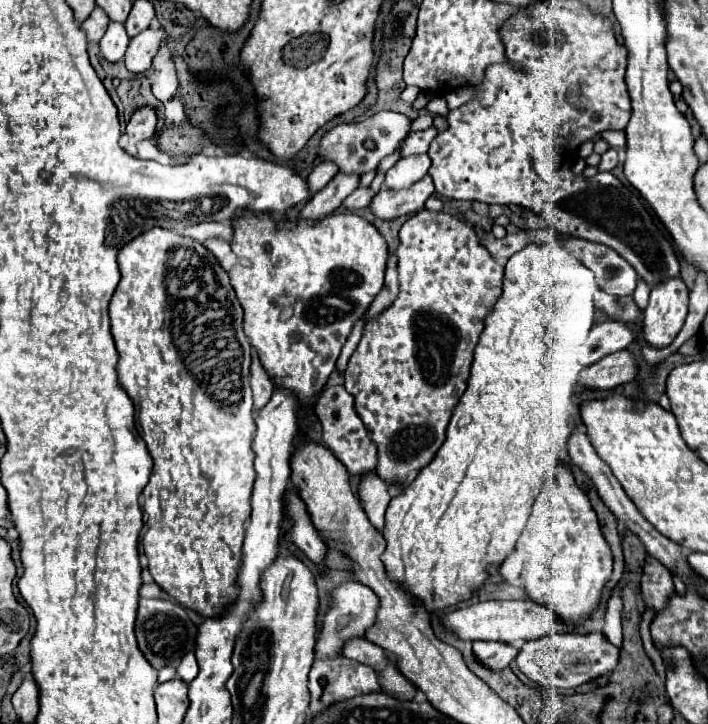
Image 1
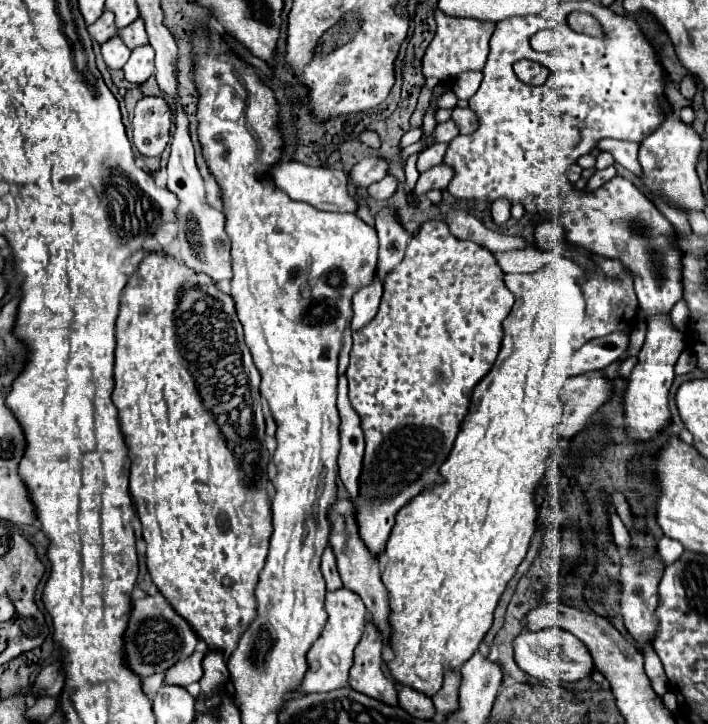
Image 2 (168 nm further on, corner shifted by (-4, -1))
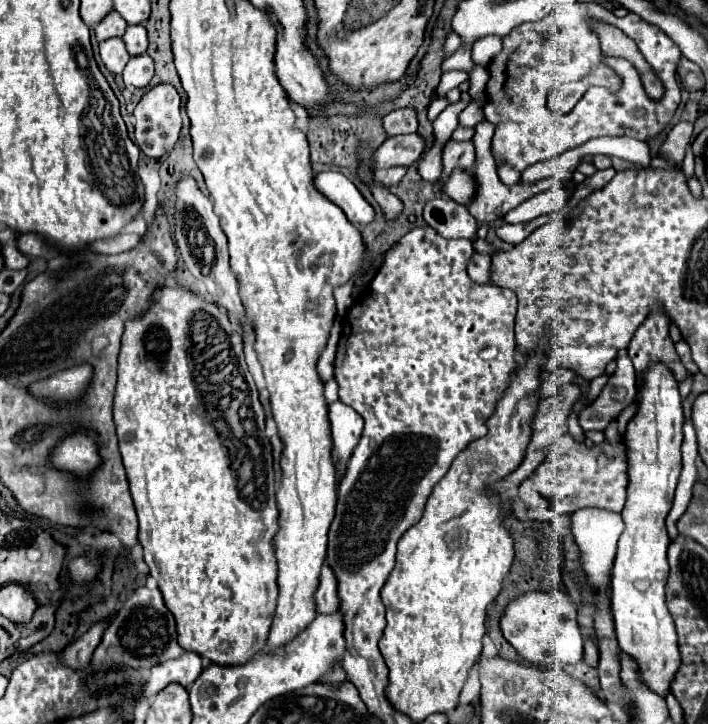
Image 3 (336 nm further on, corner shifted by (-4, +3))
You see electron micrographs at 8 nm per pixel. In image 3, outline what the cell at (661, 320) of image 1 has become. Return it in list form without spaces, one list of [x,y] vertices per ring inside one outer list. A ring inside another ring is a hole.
[[[654,360],[654,364],[642,372],[636,390],[636,414],[628,420],[624,432],[628,458],[628,498],[620,516],[626,528],[620,536],[612,568],[610,604],[620,648],[638,662],[642,680],[646,680],[654,692],[664,696],[680,666],[674,620],[666,608],[664,596],[668,578],[666,550],[670,544],[664,520],[672,508],[674,490],[682,470],[680,444],[684,414],[678,382],[670,368],[662,364],[662,360]]]

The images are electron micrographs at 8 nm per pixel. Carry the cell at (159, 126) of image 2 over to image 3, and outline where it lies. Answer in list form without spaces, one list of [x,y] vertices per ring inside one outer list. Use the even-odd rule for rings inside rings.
[[[158,84],[152,90],[148,90],[142,100],[134,108],[134,118],[136,118],[136,144],[140,150],[150,156],[150,158],[160,158],[166,152],[170,152],[178,140],[180,128],[182,128],[182,118],[180,118],[180,96],[170,84]]]

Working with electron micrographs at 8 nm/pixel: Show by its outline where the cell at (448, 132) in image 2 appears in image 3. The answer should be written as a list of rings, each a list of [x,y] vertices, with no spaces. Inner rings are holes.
[[[470,102],[458,116],[458,124],[468,126],[468,128],[474,128],[478,120],[482,120],[482,108],[480,104],[474,104],[474,102]]]

